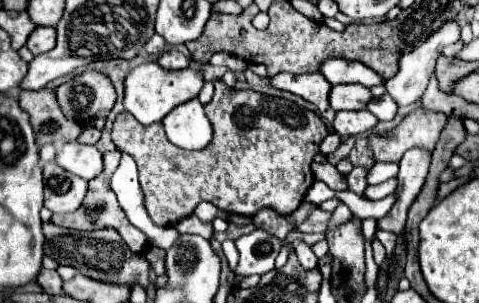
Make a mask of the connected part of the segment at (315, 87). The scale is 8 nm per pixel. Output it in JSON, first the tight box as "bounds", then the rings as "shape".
{"bounds":[270,72,336,134],"shape":[[[320,72],[314,74],[278,74],[276,78],[270,78],[270,84],[280,88],[280,90],[288,90],[308,102],[312,102],[314,106],[320,108],[320,114],[328,120],[328,132],[332,134],[332,120],[336,116],[336,112],[332,110],[330,102],[328,102],[328,94],[332,90],[332,84],[326,82],[326,78]]]}

